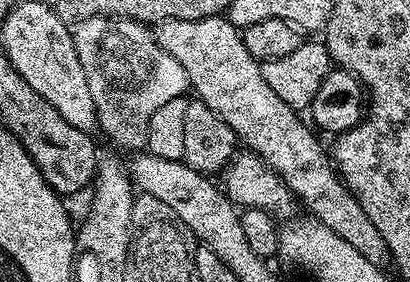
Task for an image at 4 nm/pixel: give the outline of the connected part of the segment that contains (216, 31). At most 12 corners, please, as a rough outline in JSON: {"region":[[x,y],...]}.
{"region":[[225,16],[153,30],[203,101],[381,266],[386,244],[319,134]]}

